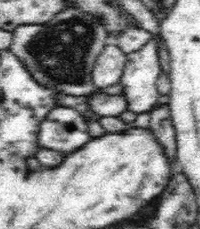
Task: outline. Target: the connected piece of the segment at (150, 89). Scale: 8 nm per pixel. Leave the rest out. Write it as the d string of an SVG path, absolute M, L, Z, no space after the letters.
M150 39L142 49L127 54L128 63L120 85L130 102L132 113L150 113L158 105L157 84L163 75L160 67L160 44Z

